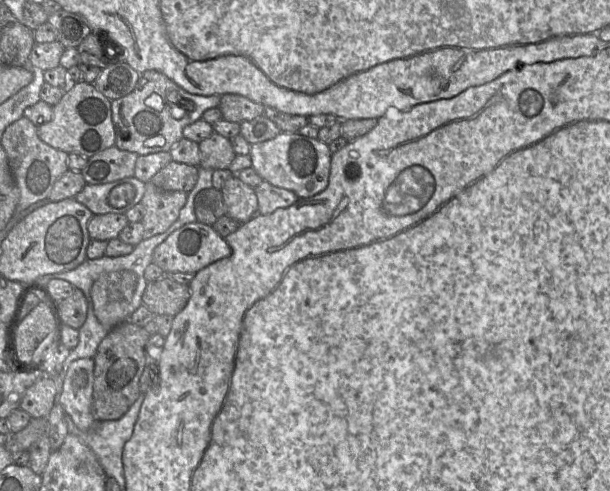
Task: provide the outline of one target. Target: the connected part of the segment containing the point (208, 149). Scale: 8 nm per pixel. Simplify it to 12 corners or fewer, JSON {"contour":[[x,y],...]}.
{"contour":[[215,132],[199,143],[198,168],[228,169],[237,155]]}

